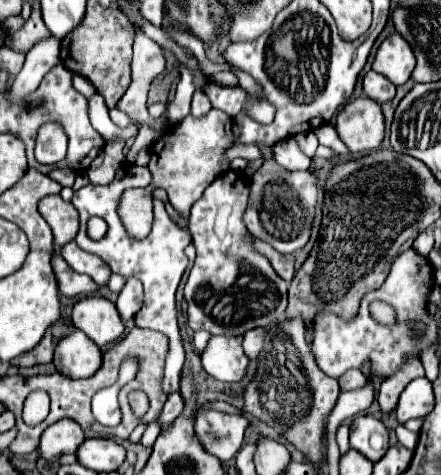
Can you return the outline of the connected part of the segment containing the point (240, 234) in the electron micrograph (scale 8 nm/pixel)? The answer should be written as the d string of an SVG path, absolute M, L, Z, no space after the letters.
M229 170L229 172L221 174L221 176L217 176L217 178L207 186L207 190L203 192L203 196L191 206L189 230L191 230L191 236L193 236L193 244L197 246L197 258L195 258L195 262L193 262L191 274L189 274L187 284L185 284L185 300L187 300L187 304L189 304L189 308L187 308L187 324L189 324L189 328L195 330L195 332L197 332L197 330L207 330L209 334L241 336L241 334L245 334L245 332L251 330L251 328L273 326L273 324L277 324L279 320L283 320L283 314L285 314L285 308L287 308L287 286L289 286L289 284L275 274L275 270L271 268L269 260L267 260L265 256L261 256L259 252L255 252L253 246L251 246L251 242L247 240L247 228L245 228L245 224L243 224L243 212L245 212L245 208L247 208L247 198L249 198L249 178L247 178L245 172L241 172L241 170Z

